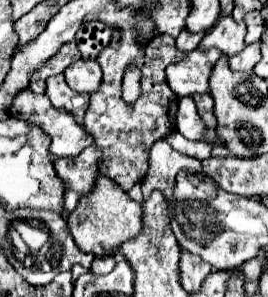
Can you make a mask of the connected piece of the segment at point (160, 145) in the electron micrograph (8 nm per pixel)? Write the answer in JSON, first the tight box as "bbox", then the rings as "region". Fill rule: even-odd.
{"bbox":[143,139,201,197],"region":[[[165,139],[155,141],[149,151],[149,171],[143,179],[143,197],[147,197],[155,189],[161,191],[165,197],[171,197],[175,175],[183,169],[201,171],[201,163],[193,157],[177,153]]]}

